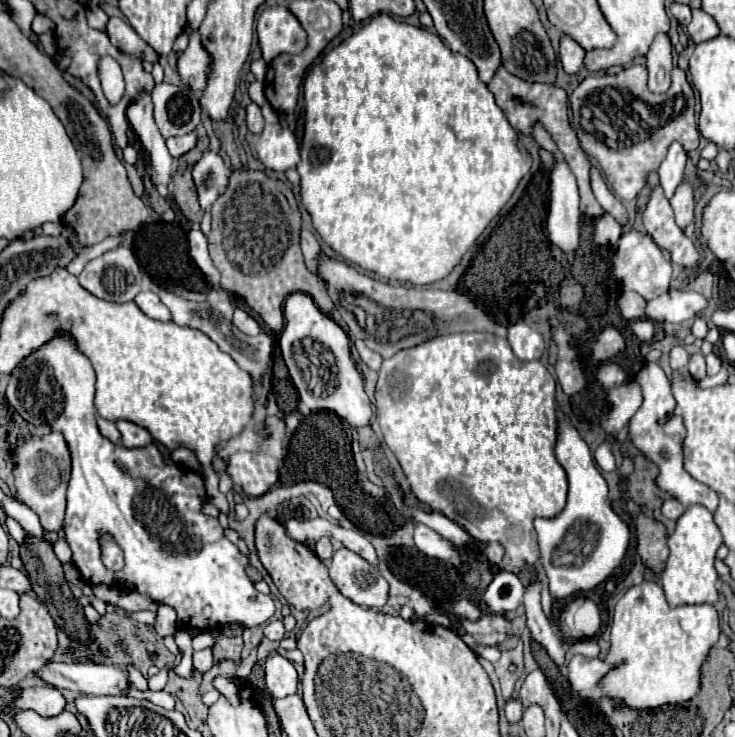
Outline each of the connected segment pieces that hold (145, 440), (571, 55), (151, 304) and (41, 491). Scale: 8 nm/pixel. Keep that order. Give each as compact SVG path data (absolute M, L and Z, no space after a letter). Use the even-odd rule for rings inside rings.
M118 420L116 428L120 430L122 446L126 446L126 448L142 448L152 442L152 436L148 434L148 430L144 430L142 426L136 426L134 422Z
M562 36L560 40L560 62L566 74L578 74L578 70L584 66L586 52L578 42L574 42L570 36Z
M140 292L136 298L134 298L136 306L148 316L148 318L154 318L154 320L162 320L162 322L168 322L170 320L170 310L162 304L162 300L154 294L154 292Z
M50 432L30 442L18 442L14 452L14 476L18 500L30 506L44 526L44 530L58 532L64 526L64 508L66 508L66 486L72 470L72 456L68 444L60 432Z

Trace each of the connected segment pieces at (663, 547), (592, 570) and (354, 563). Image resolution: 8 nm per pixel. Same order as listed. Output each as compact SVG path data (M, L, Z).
M640 512L634 520L638 534L638 554L648 570L662 574L668 560L668 530L660 520Z
M562 420L558 428L556 458L568 474L568 502L556 518L536 518L534 528L540 542L540 554L548 576L550 594L554 600L566 600L574 592L592 590L616 570L626 554L630 528L618 518L606 500L606 480L596 468L588 446L568 420Z
M348 548L334 552L330 578L336 588L358 606L380 610L388 600L388 582L372 564Z

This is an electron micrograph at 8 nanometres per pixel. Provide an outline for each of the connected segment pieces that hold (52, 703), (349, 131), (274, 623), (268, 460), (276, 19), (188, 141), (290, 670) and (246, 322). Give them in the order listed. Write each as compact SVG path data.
M48 684L44 686L32 686L32 688L20 688L16 696L12 696L12 702L4 708L6 714L12 714L12 710L36 710L38 714L44 714L44 718L52 718L62 712L64 698L60 692Z
M390 14L374 16L310 70L304 80L304 102L306 122L300 146L302 160L296 168L302 180L302 204L310 212L316 232L334 252L338 252L346 262L354 262L362 270L374 272L386 280L426 286L446 278L458 266L460 258L468 252L472 242L476 242L476 238L484 232L488 222L504 208L508 198L514 194L520 178L530 171L532 165L532 158L529 163L527 154L518 148L518 132L510 126L506 114L496 104L486 84L478 80L476 66L466 56L452 54L436 34L428 32L426 28L410 26Z
M270 620L266 626L264 626L264 636L266 638L270 638L270 640L276 640L278 638L278 630L276 628L280 628L280 640L282 640L282 636L284 636L284 624L280 622L280 620Z
M266 416L264 418L264 432L266 432L266 436L256 432L252 426L244 428L236 438L228 440L216 454L226 464L226 472L232 478L232 482L238 484L248 496L262 496L264 492L268 492L268 488L278 480L278 466L280 466L280 462L284 458L284 452L286 452L286 448L284 448L284 436L286 436L286 422L284 422L284 418L280 418L280 416Z
M284 4L262 10L256 22L256 30L266 62L272 62L282 52L300 54L300 50L308 46L304 28L300 22L296 22L296 16Z
M194 130L192 134L166 138L166 146L168 146L174 162L176 162L180 156L184 156L188 150L192 150L192 146L196 146L196 142L198 142L198 132L196 132L196 130Z
M270 650L264 660L264 672L266 672L266 688L272 698L284 698L288 694L296 692L298 676L290 660L280 656L276 650Z
M240 308L234 310L234 318L232 318L232 322L234 322L234 326L236 326L240 332L244 332L244 334L248 334L248 336L256 336L256 334L260 334L260 326L258 326L258 322L256 322L250 314L246 314L244 310L240 310Z

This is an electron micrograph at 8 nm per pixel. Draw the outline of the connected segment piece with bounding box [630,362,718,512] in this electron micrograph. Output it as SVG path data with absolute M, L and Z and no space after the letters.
M648 362L638 374L636 374L636 382L642 386L642 396L644 402L638 408L638 412L632 416L630 420L630 440L640 448L640 452L644 452L644 456L648 456L652 462L658 464L660 474L656 478L658 486L664 488L666 492L670 492L674 498L678 498L684 506L690 504L702 504L706 506L710 512L716 510L718 506L718 496L714 490L710 490L708 486L704 486L702 482L694 480L684 468L682 468L682 440L684 440L684 424L682 418L678 418L674 414L674 406L676 400L672 396L672 386L668 376L664 374L664 370L658 364Z

